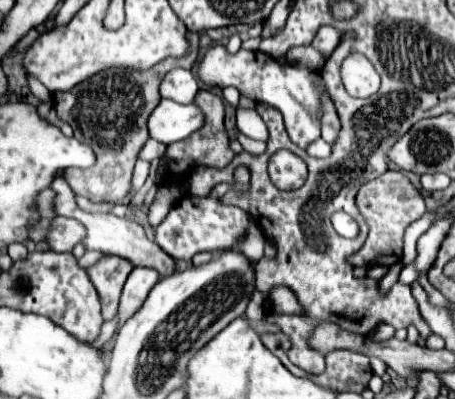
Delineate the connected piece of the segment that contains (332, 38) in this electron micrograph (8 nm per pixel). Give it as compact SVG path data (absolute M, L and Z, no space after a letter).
M321 27L311 45L327 59L333 53L333 49L337 47L337 41L339 41L339 31L337 29L333 29L333 27Z

